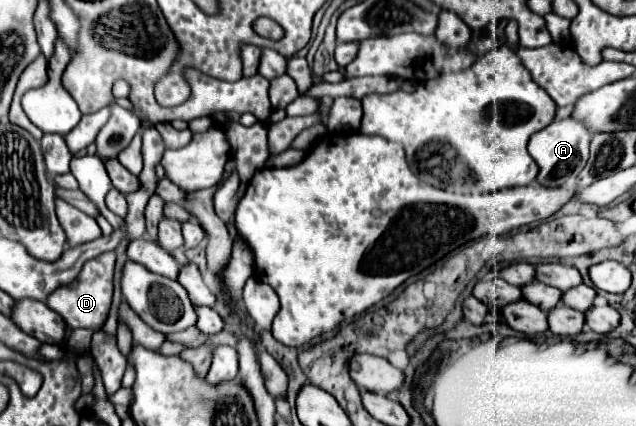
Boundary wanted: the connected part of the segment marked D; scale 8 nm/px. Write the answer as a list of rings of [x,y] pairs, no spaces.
[[[115,251],[101,253],[99,257],[87,261],[83,267],[85,269],[79,273],[79,281],[75,281],[75,285],[67,285],[67,289],[59,289],[59,293],[51,293],[51,301],[47,301],[47,307],[59,313],[71,329],[77,329],[77,327],[99,329],[111,307]]]

